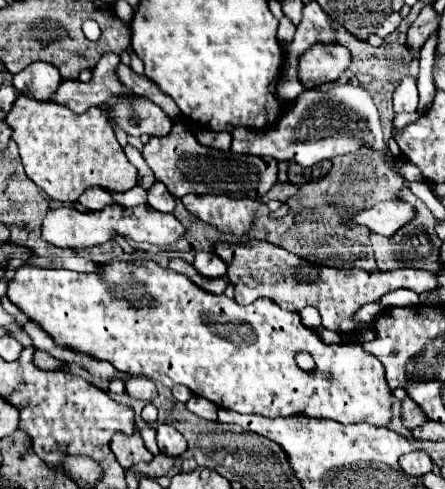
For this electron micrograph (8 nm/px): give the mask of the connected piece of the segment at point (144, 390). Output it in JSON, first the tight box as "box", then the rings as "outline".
{"box":[126,377,158,401],"outline":[[[130,377],[130,381],[126,381],[126,391],[130,397],[142,401],[152,401],[158,395],[154,381],[146,377]]]}

